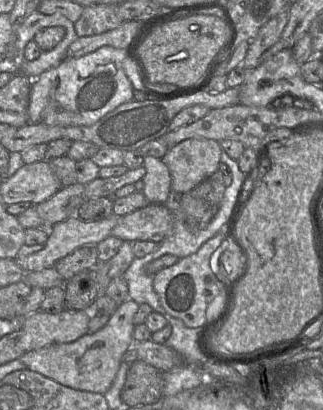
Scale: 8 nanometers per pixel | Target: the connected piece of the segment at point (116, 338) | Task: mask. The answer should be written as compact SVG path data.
M133 300L120 304L107 324L97 332L87 333L74 342L54 344L25 352L19 360L26 369L37 372L59 384L80 391L105 394L112 385L122 356L134 341L133 317L139 304Z

